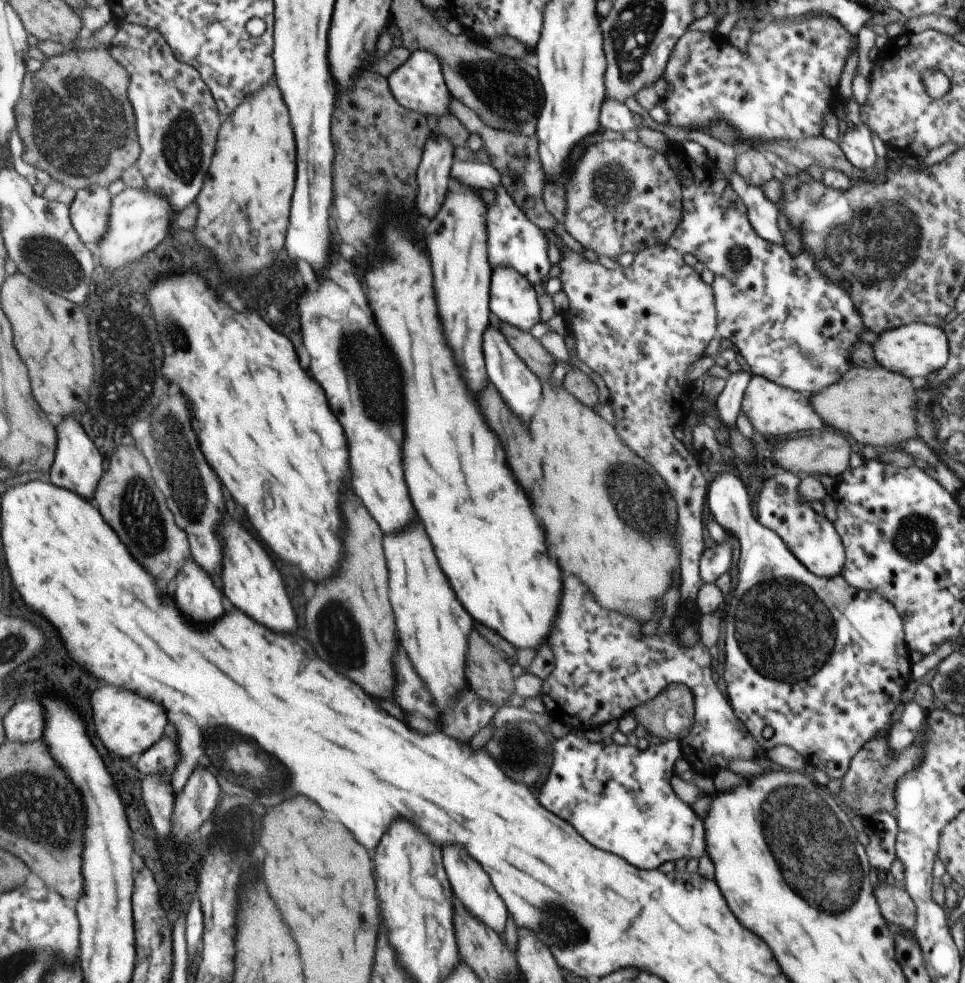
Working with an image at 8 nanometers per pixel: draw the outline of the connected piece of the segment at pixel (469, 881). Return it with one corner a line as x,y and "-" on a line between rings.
457,844
445,846
445,872
449,872
449,884
453,884
453,894
459,898
459,902
465,904
465,908
469,908
469,912
477,917
477,920
485,920
489,928
493,928
495,932
501,932
507,918
505,904
493,890
483,868
463,850
463,846
457,846

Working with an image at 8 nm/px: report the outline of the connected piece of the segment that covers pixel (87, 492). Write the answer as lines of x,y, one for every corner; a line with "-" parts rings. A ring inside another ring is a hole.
73,416
65,418
57,426
57,430
59,430
59,448
57,448
57,460
53,463
51,482
85,498
94,498
98,484
105,474
105,458
101,456
101,451
99,452
95,442
89,438
81,422
77,422

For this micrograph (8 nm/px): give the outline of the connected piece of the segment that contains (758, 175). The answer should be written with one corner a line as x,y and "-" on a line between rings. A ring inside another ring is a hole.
754,148
737,152
735,157
735,172
745,179
745,182
760,187
772,179
774,166

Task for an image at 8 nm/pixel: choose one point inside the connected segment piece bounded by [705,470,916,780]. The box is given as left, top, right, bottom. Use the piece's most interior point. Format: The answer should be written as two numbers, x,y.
821,663

